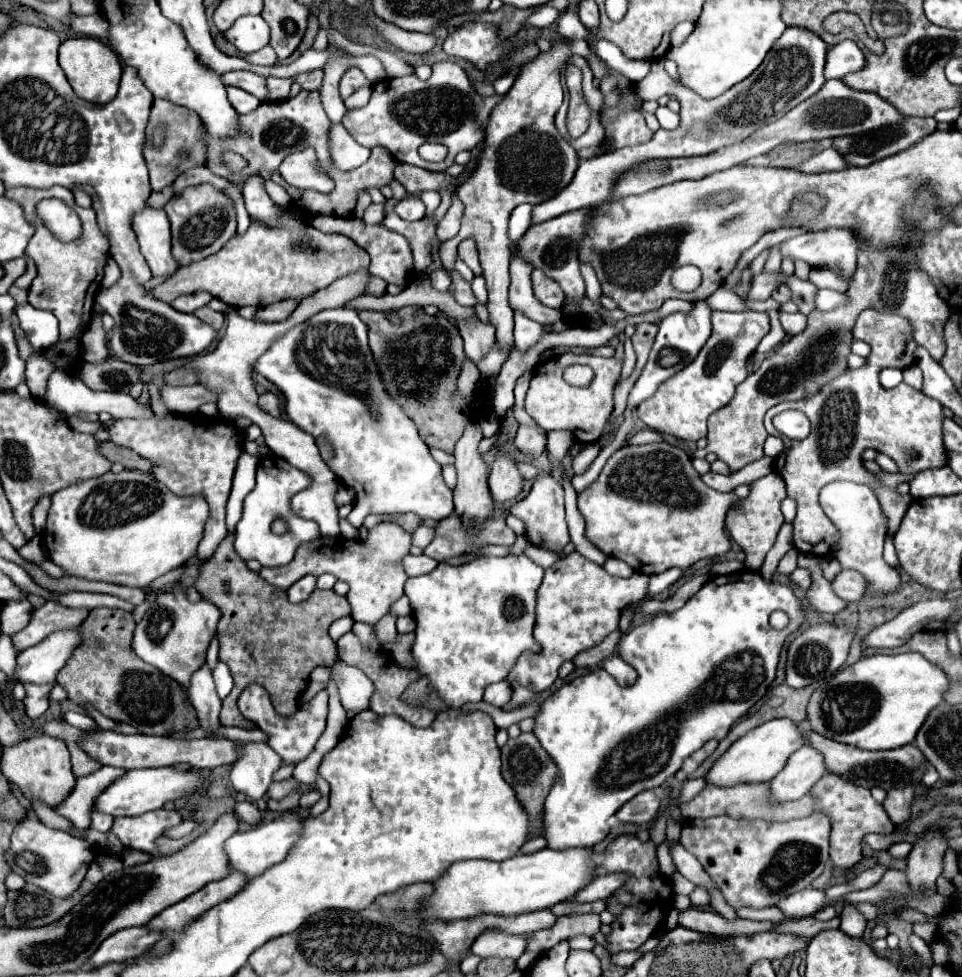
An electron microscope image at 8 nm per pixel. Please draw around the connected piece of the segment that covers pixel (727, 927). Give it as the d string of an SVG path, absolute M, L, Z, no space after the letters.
M689 908L681 912L679 924L683 928L691 928L695 932L703 932L711 936L757 934L757 932L767 932L773 928L773 922L753 922L753 920L741 920L741 918L735 918L733 922L729 922L713 910L699 910L699 908Z

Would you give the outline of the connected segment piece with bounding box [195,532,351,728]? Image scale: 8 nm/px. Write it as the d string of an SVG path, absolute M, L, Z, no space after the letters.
M231 532L223 538L211 560L201 564L195 588L199 594L203 594L203 598L217 604L223 612L223 618L217 626L219 659L229 666L235 686L223 700L219 714L221 724L255 728L241 716L235 704L241 690L251 682L261 684L269 692L271 702L279 714L293 714L299 708L297 700L307 688L311 670L315 666L333 664L337 660L337 646L329 638L327 630L333 620L351 614L347 598L337 596L333 590L313 590L307 600L291 604L285 590L271 588L271 584L265 584L257 572L245 566L241 556L233 550Z

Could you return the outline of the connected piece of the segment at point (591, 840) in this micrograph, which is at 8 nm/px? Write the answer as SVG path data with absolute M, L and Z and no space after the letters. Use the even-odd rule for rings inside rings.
M741 570L737 574L713 576L677 612L657 614L643 622L641 626L651 626L649 632L629 630L621 636L617 654L639 674L633 686L623 688L607 672L593 670L545 698L533 718L533 734L539 738L547 754L551 754L561 772L545 800L543 836L547 848L567 850L595 846L609 834L609 816L613 816L627 800L643 790L661 786L681 768L683 760L707 740L723 740L731 724L741 718L775 680L781 646L803 622L803 610L801 618L799 610L801 604L791 586L765 582L759 572ZM773 610L787 612L787 628L771 628L769 614Z

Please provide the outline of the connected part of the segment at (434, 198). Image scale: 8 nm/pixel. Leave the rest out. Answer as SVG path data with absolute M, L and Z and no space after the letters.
M423 192L423 194L421 194L421 200L423 200L423 204L427 206L427 214L425 214L423 220L435 220L435 210L437 210L437 206L439 206L439 202L441 202L439 192Z

